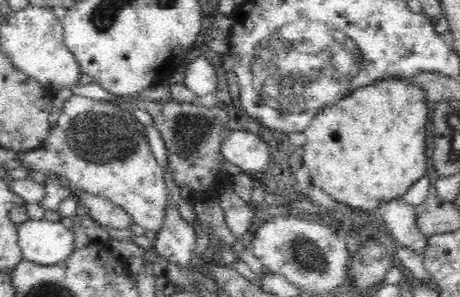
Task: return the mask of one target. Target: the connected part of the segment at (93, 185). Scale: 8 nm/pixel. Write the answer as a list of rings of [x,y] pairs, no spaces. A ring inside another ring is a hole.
[[[72,95],[64,102],[59,114],[56,127],[50,131],[49,137],[42,142],[40,148],[28,150],[24,153],[28,167],[37,168],[43,173],[52,172],[73,191],[83,192],[107,197],[113,204],[120,206],[135,224],[146,229],[144,236],[154,240],[157,232],[163,228],[165,221],[166,200],[169,195],[163,181],[163,172],[157,165],[153,150],[147,143],[147,131],[135,119],[133,109],[124,105],[116,105],[112,101],[93,100],[85,96]]]

